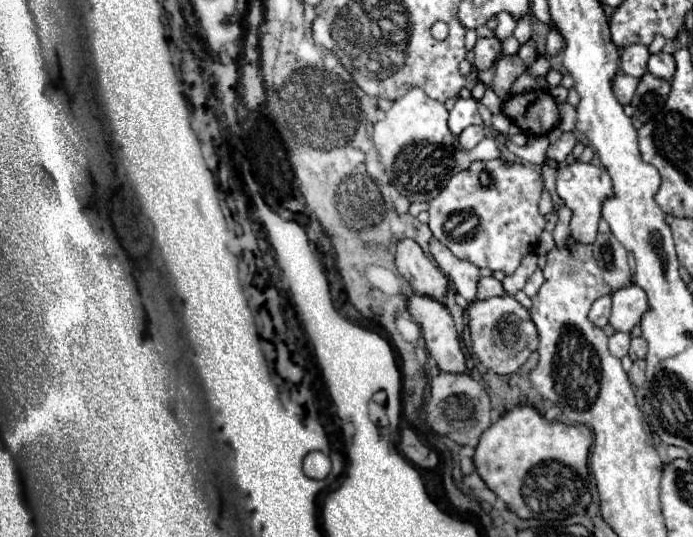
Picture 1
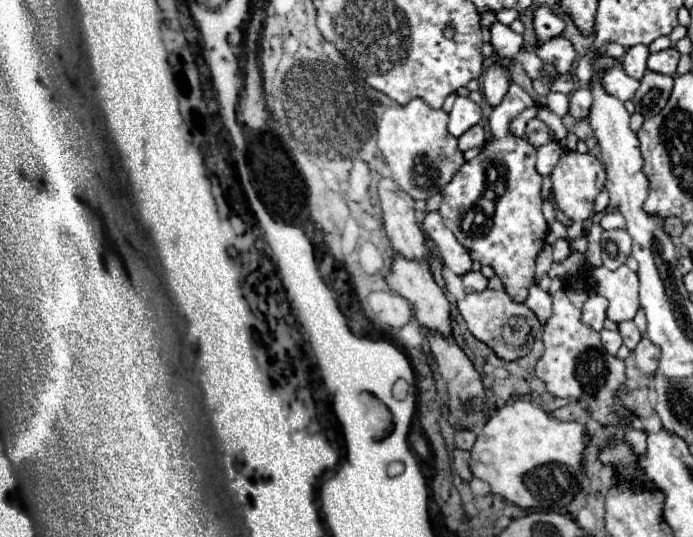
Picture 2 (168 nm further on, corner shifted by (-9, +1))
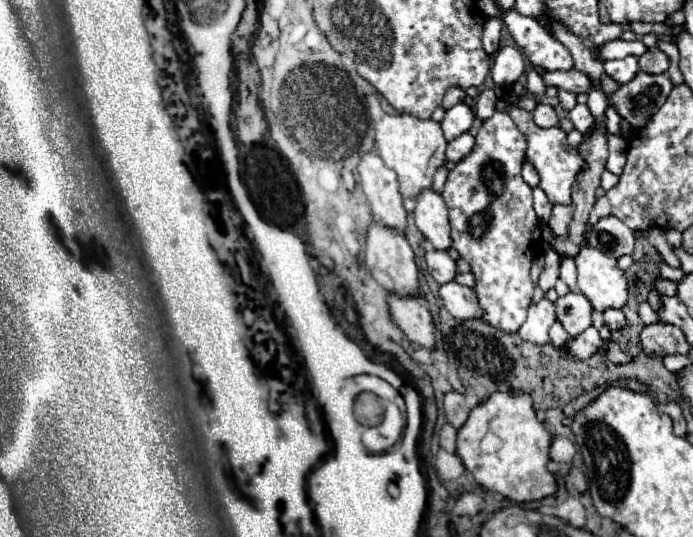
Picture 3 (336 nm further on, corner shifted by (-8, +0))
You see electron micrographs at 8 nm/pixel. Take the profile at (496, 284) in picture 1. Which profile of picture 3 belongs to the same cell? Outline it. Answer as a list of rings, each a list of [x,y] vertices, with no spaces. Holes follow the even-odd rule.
[[[428,250],[428,252],[426,252],[426,264],[428,264],[428,272],[432,274],[432,278],[434,278],[438,284],[454,282],[454,276],[458,274],[456,262],[454,262],[446,252]]]

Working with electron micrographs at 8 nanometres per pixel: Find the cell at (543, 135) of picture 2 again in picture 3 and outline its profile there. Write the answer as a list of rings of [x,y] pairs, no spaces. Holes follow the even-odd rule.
[[[512,106],[508,108],[512,120],[516,122],[516,126],[520,128],[520,132],[524,134],[526,142],[528,142],[528,150],[526,150],[526,158],[534,164],[534,168],[540,174],[540,188],[546,192],[548,200],[552,204],[570,204],[570,192],[572,192],[572,184],[578,176],[578,172],[586,170],[586,160],[580,156],[580,152],[576,148],[572,148],[566,142],[566,132],[560,128],[540,128],[534,122],[534,114]]]

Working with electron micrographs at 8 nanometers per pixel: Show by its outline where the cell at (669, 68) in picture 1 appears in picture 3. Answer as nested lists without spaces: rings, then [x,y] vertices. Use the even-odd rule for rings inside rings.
[[[648,50],[640,56],[640,70],[648,74],[664,74],[670,66],[668,56],[662,50]]]

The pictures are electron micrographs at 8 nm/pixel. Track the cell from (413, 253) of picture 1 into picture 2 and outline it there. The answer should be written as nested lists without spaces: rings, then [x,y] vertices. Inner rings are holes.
[[[381,177],[379,201],[383,209],[385,231],[393,249],[403,251],[403,255],[415,255],[415,259],[429,261],[425,237],[415,219],[413,199],[393,179]]]

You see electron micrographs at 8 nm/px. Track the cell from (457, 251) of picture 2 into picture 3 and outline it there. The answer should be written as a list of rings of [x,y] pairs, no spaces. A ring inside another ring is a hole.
[[[430,188],[418,196],[414,220],[416,220],[418,230],[424,234],[426,240],[430,240],[430,244],[436,250],[444,252],[444,250],[452,248],[448,210],[446,210],[446,204],[438,192],[434,192]]]

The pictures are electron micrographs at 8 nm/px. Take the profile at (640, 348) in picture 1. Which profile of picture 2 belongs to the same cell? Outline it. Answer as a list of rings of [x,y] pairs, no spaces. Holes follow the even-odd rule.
[[[623,321],[623,323],[619,323],[619,333],[621,333],[621,337],[623,337],[623,343],[625,343],[629,349],[635,349],[635,345],[637,345],[639,339],[641,339],[641,333],[639,333],[639,329],[635,327],[633,321]]]

